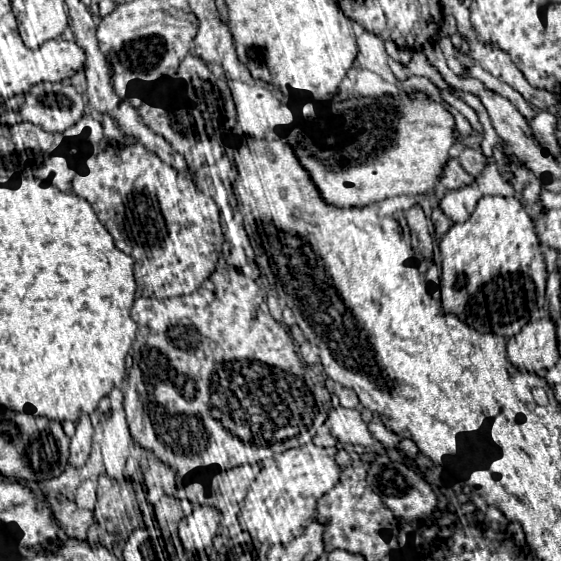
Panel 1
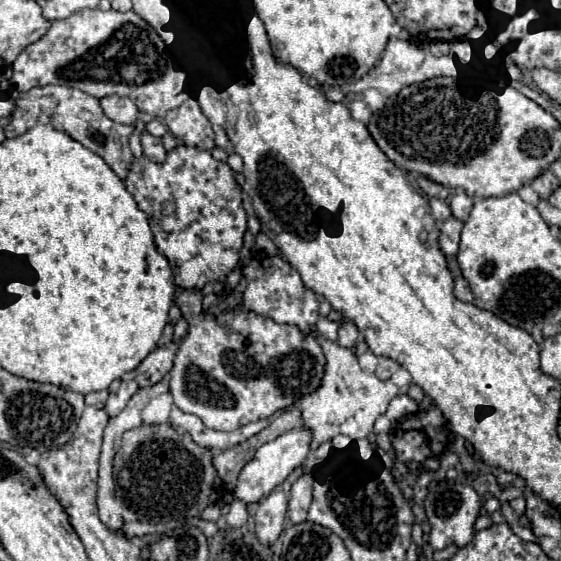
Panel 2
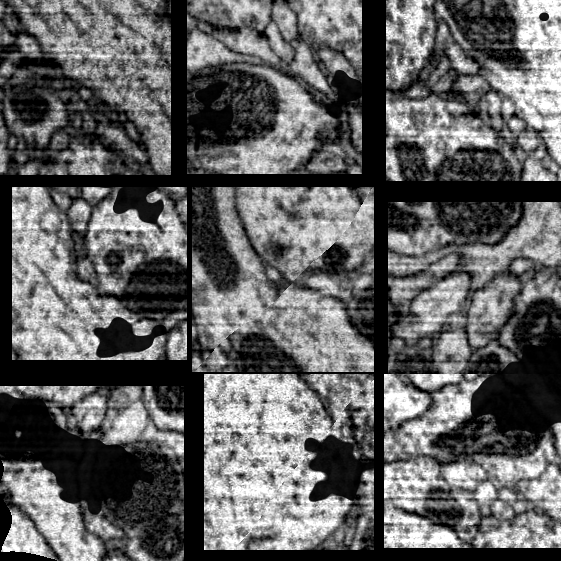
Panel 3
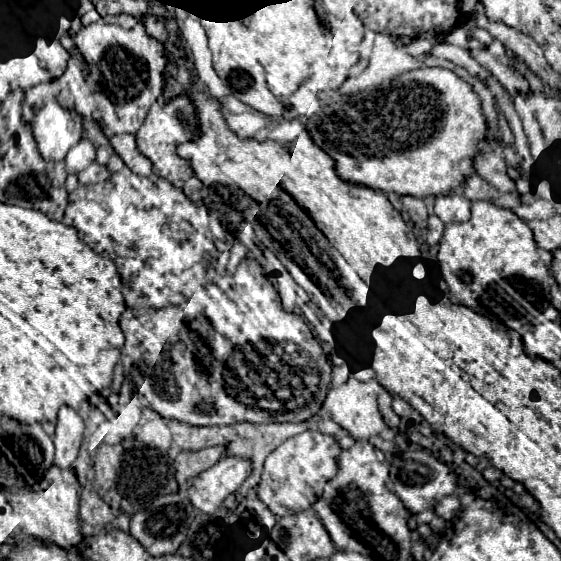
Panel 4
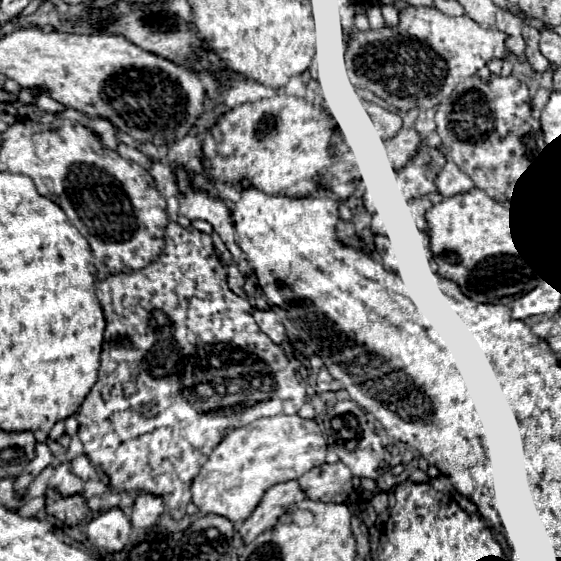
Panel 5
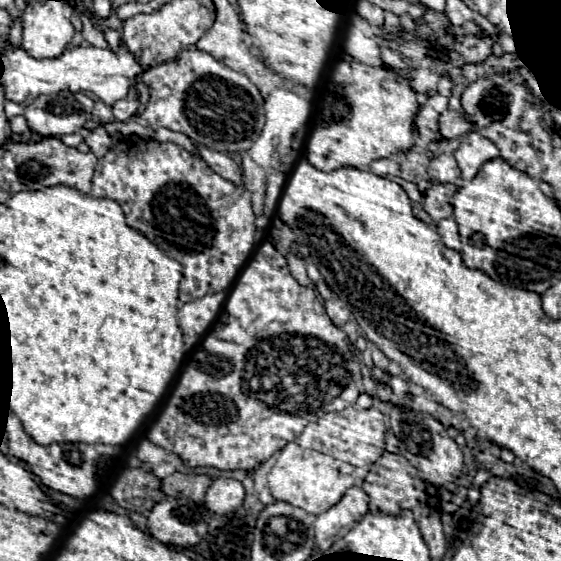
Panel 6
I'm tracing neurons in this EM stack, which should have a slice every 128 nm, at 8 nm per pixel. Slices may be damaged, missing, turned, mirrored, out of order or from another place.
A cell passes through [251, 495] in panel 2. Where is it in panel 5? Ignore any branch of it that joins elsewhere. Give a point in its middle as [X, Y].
[146, 510]

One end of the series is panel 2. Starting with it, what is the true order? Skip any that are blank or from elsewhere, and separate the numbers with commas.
2, 3, 4, 1, 6, 5

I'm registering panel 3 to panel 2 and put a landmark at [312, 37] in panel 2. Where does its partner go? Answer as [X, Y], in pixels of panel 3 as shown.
[292, 237]

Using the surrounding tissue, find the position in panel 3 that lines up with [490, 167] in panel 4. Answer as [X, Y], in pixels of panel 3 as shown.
[306, 152]

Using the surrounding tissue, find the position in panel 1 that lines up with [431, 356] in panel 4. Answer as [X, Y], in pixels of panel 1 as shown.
[415, 378]

